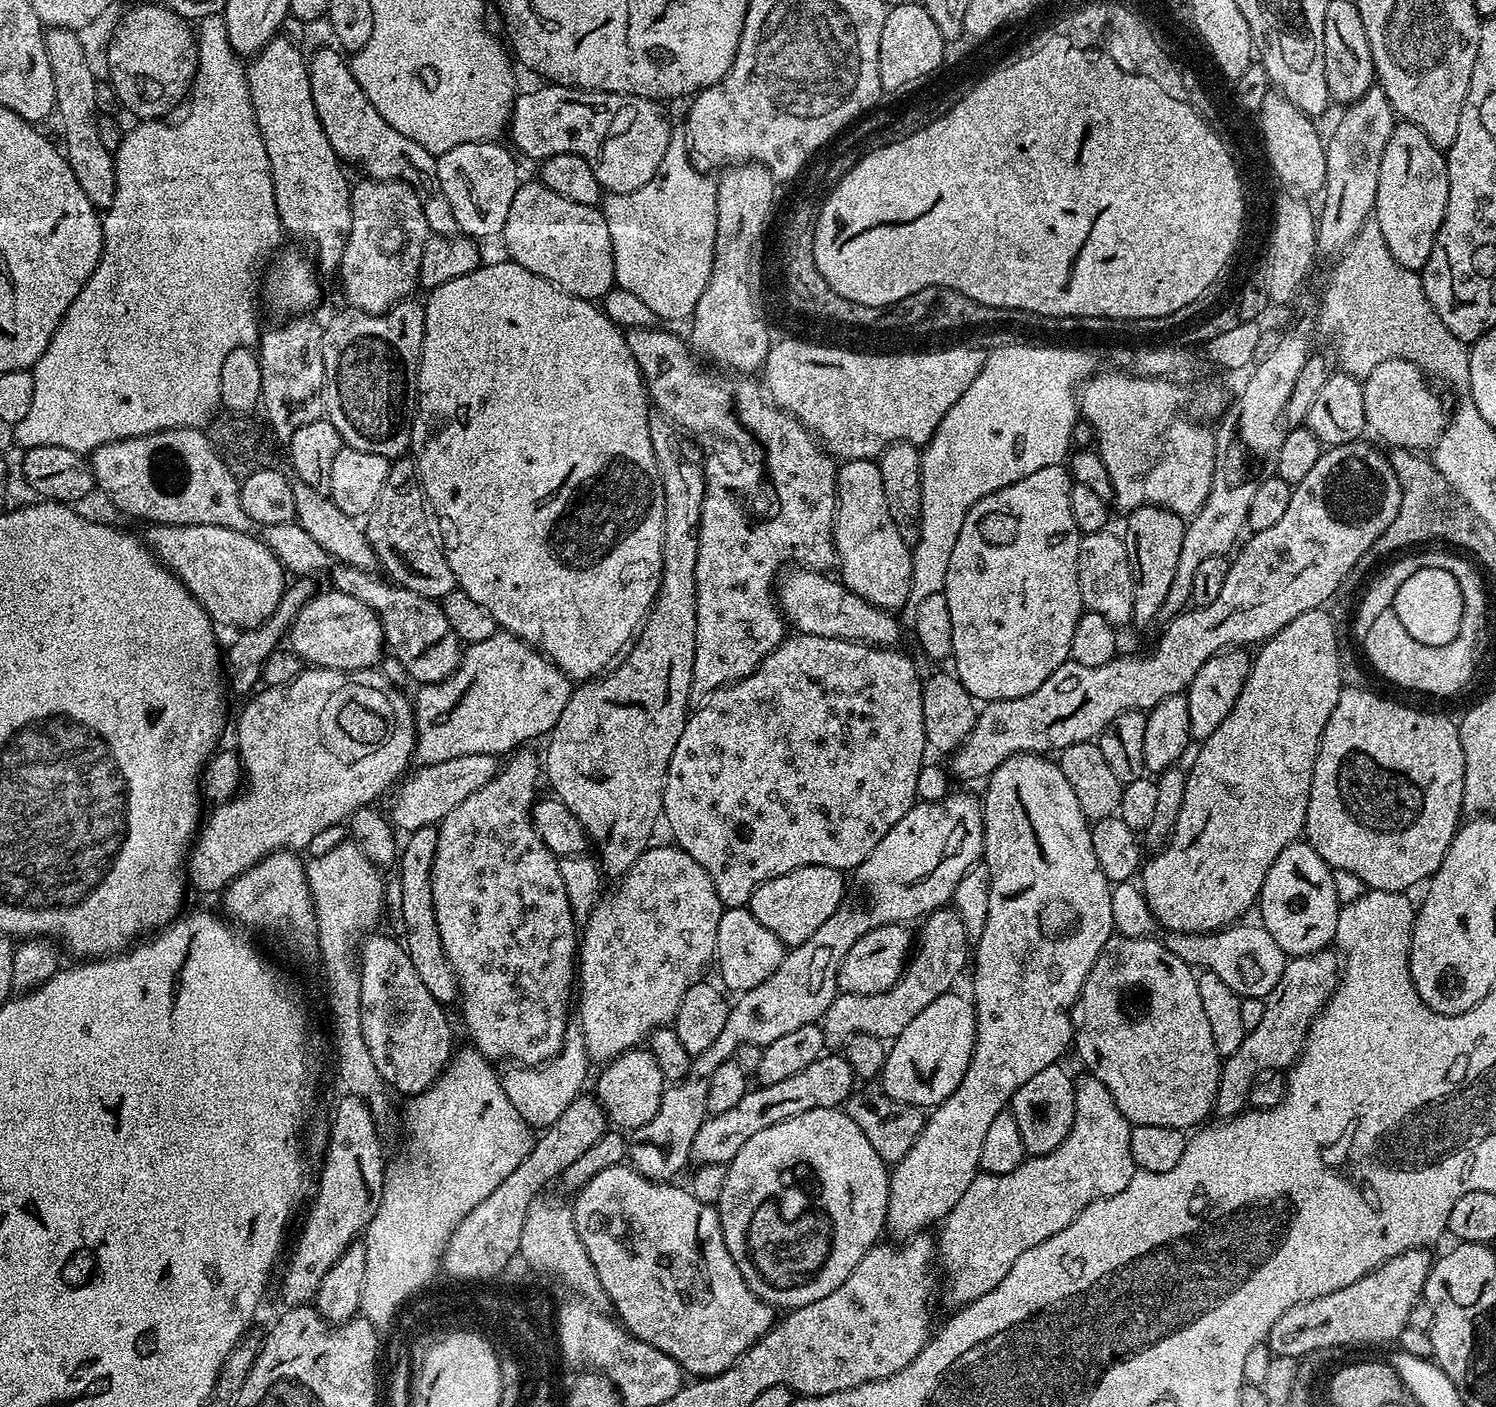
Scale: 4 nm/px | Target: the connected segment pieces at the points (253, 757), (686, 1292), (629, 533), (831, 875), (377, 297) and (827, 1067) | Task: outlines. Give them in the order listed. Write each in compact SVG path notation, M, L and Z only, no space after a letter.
M308 666L301 671L295 680L291 680L289 684L274 686L273 688L265 687L263 691L257 691L247 701L249 704L241 710L240 721L236 724L236 740L240 743L238 755L241 765L246 769L247 787L239 794L233 796L232 799L217 803L213 807L216 809L209 816L207 813L206 819L201 823L194 837L194 843L186 856L187 879L190 881L191 887L193 884L200 892L223 893L224 889L231 884L234 878L238 878L246 870L250 870L250 866L254 866L259 860L266 858L272 852L301 850L300 848L306 847L315 836L322 835L327 828L332 828L335 824L340 823L343 825L352 815L352 812L360 807L375 805L377 803L376 799L384 791L387 793L409 771L408 763L413 763L414 760L416 750L416 714L413 701L409 697L407 700L404 697L407 695L401 689L393 686L379 670L362 668L358 672L343 672L337 668Z
M627 1163L616 1164L610 1170L602 1170L602 1174L594 1174L594 1178L590 1178L590 1182L586 1182L586 1186L579 1188L575 1193L576 1201L571 1201L570 1207L574 1222L577 1224L578 1238L582 1240L586 1254L590 1256L590 1262L594 1264L598 1281L607 1296L607 1303L612 1304L613 1310L611 1309L611 1311L614 1313L615 1319L628 1329L630 1335L662 1350L662 1354L674 1358L689 1377L717 1376L725 1372L751 1344L757 1344L772 1329L774 1309L771 1304L755 1296L750 1290L750 1286L746 1286L746 1278L742 1278L742 1270L738 1270L734 1258L730 1258L730 1250L726 1250L726 1242L722 1234L719 1211L713 1205L698 1202L687 1187L675 1188L674 1185L675 1183L672 1182L646 1178Z
M504 258L501 264L481 263L480 267L475 268L470 274L462 274L462 278L454 278L442 286L431 289L427 296L428 300L426 299L424 304L424 341L420 351L420 369L416 375L418 414L412 417L410 452L420 471L420 485L424 488L425 497L438 521L442 547L450 562L450 570L454 570L454 578L459 591L470 594L470 598L474 598L478 606L486 606L486 610L490 610L490 614L503 631L511 632L519 640L524 640L532 645L536 651L543 652L557 668L568 675L569 680L587 682L599 677L633 643L634 637L639 633L648 613L652 610L652 603L655 602L660 589L660 575L662 574L662 522L666 522L666 498L662 490L662 478L654 462L654 450L650 446L650 430L648 429L650 401L644 387L644 377L640 375L640 367L636 365L634 354L630 354L627 335L593 301L566 294L546 278L526 270L511 258Z
M807 864L758 886L746 906L752 912L752 917L762 922L766 930L778 934L785 946L789 949L797 948L845 903L844 876L845 873L839 868Z
M364 178L361 181L361 184L358 184L358 182L352 184L352 225L350 226L350 238L346 242L346 250L342 254L338 277L340 276L341 282L344 283L344 296L349 300L347 303L351 307L362 310L363 312L389 312L401 300L409 299L413 295L412 291L417 291L420 263L422 262L422 250L426 246L430 235L428 223L426 222L426 214L422 214L422 202L418 202L418 194L414 194L414 190L410 186L406 186L397 180Z
M821 1054L817 1060L810 1062L810 1066L806 1066L806 1070L801 1070L799 1074L793 1074L782 1082L749 1087L748 1093L731 1110L726 1110L723 1114L718 1114L717 1116L708 1116L705 1119L704 1125L698 1130L698 1134L694 1134L691 1159L697 1165L723 1164L727 1166L734 1158L734 1154L738 1154L738 1150L742 1150L742 1146L746 1146L746 1141L749 1138L754 1138L754 1134L758 1134L758 1130L766 1130L766 1126L774 1126L794 1114L806 1114L806 1110L840 1108L848 1097L852 1095L854 1091L852 1083L857 1083L857 1080L858 1077L852 1071L850 1062L846 1062L843 1055Z

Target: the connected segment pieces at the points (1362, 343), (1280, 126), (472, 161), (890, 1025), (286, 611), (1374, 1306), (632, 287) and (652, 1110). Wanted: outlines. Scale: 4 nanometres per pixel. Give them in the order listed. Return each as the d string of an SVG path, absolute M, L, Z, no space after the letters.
M1376 223L1365 224L1354 242L1350 242L1348 249L1341 252L1333 264L1336 265L1320 296L1320 328L1326 335L1332 336L1332 348L1340 363L1339 371L1363 378L1374 370L1378 362L1402 358L1412 360L1429 377L1437 376L1448 384L1463 385L1467 381L1469 345L1446 330L1446 322L1438 318L1434 306L1430 306L1430 298L1426 298L1426 290L1420 281L1421 273L1406 270L1394 262L1394 256L1386 246L1386 238L1382 238L1382 230L1378 230Z
M1275 90L1268 91L1266 98L1260 103L1258 115L1260 115L1260 136L1264 139L1263 155L1275 164L1280 177L1283 177L1288 184L1296 185L1299 191L1311 191L1314 188L1317 192L1323 193L1326 182L1325 141L1322 136L1320 140L1319 130L1312 125L1315 124L1313 117L1305 115L1294 106L1294 102L1290 102Z
M479 140L459 144L454 150L446 150L436 157L438 182L442 182L442 190L463 235L481 238L499 237L503 233L510 214L510 202L514 202L514 194L522 183L522 177L516 173L517 157L509 152L500 142Z
M945 906L929 912L927 916L923 917L920 926L920 936L918 932L914 940L914 951L911 953L904 973L900 975L900 980L894 987L882 994L870 994L869 996L846 992L836 995L830 1002L830 1006L824 1011L822 1017L824 1043L829 1049L839 1049L847 1044L850 1037L857 1036L859 1032L891 1042L898 1034L902 1034L902 1030L906 1030L906 1026L910 1026L910 1022L914 1022L914 1018L918 1018L918 1014L922 1014L922 1010L926 1010L926 1006L930 1006L930 1002L934 1002L934 998L953 991L955 984L952 983L959 978L960 971L964 967L967 969L970 964L970 937L966 934L966 926L962 926L962 918L951 907Z
M312 578L293 579L285 587L274 614L270 614L270 618L266 618L266 622L262 622L258 626L243 629L239 633L240 637L229 648L226 648L226 680L230 685L231 691L233 688L238 695L247 697L257 687L255 684L259 685L261 683L266 658L270 653L281 647L283 640L280 639L283 636L285 639L286 633L296 621L296 615L300 613L302 606L306 606L306 602L317 595L318 587L316 588L316 582Z
M1411 1248L1358 1278L1358 1282L1342 1286L1342 1290L1290 1306L1268 1331L1268 1351L1273 1356L1304 1358L1307 1352L1320 1352L1323 1348L1395 1341L1401 1330L1408 1326L1410 1310L1421 1299L1434 1259L1430 1253L1428 1248Z
M676 130L666 146L662 166L658 166L646 186L638 186L633 192L608 194L602 200L610 230L616 284L642 298L661 321L687 321L698 306L698 298L702 298L702 290L706 290L706 282L710 282L716 246L716 180L707 180L703 175L707 176L690 155L687 135Z
M647 1047L634 1048L617 1060L609 1060L599 1071L600 1077L596 1080L594 1096L603 1105L607 1119L617 1129L631 1130L646 1126L646 1122L650 1122L650 1118L658 1114L666 1081L662 1070L658 1070L658 1062L654 1062L654 1054Z

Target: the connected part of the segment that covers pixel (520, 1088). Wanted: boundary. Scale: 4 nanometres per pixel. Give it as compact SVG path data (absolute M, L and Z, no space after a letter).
M572 1030L564 1037L562 1050L552 1060L535 1066L505 1067L508 1069L503 1069L500 1081L514 1110L518 1110L518 1114L522 1114L522 1118L526 1118L526 1122L532 1125L533 1129L545 1130L557 1122L562 1112L581 1095L584 1072L580 1068L589 1067L589 1064L584 1036L579 1030Z

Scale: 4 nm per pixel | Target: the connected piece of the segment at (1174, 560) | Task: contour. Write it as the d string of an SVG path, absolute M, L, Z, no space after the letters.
M1147 504L1127 513L1122 531L1122 539L1126 546L1126 554L1132 571L1134 582L1134 604L1132 624L1144 628L1157 615L1164 611L1166 594L1170 594L1170 582L1174 582L1174 574L1178 570L1178 554L1182 554L1182 538L1186 520L1176 516L1170 510Z

